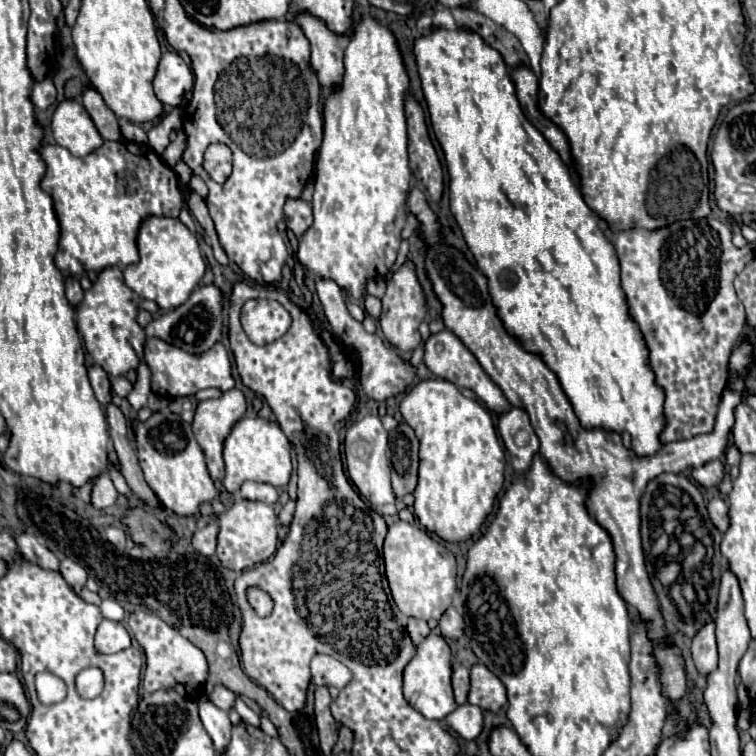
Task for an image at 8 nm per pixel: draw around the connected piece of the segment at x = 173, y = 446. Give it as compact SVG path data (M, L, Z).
M170 410L154 412L146 422L136 424L136 454L148 486L156 498L178 516L194 516L202 502L218 498L218 488L210 478L204 462L204 452L198 446L194 432L180 414Z

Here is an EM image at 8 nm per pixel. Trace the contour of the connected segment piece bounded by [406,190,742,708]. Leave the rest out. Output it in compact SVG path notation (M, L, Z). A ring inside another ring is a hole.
M412 190L408 194L406 206L408 212L414 212L418 216L420 234L428 246L426 270L434 284L434 292L438 294L444 306L442 318L446 328L452 330L466 344L466 348L478 358L480 366L500 386L508 402L512 406L522 408L528 414L540 438L540 456L546 460L552 474L568 484L586 480L588 512L610 534L614 544L616 588L622 600L628 606L632 606L638 612L638 616L642 616L642 622L646 624L646 634L650 640L654 640L654 660L658 660L660 666L662 694L668 698L672 708L676 708L680 698L686 694L686 664L680 648L668 636L666 622L662 618L656 594L652 590L644 566L644 552L640 544L640 496L646 484L662 472L686 472L724 456L728 448L728 434L734 426L734 410L738 404L742 404L742 392L734 392L728 386L724 388L712 432L694 436L690 440L678 440L674 444L666 444L658 454L648 458L638 458L634 452L624 448L622 438L616 432L582 428L564 390L560 388L556 374L548 370L548 366L542 362L540 356L522 350L520 344L506 332L488 294L488 282L484 274L478 272L458 250L442 244L436 214L428 208L424 194L420 190Z

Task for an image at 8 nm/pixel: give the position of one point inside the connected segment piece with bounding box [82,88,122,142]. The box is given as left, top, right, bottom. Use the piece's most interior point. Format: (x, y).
(107, 124)

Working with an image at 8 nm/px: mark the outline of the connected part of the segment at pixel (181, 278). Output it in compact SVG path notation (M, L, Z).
M148 216L138 230L140 262L130 264L124 270L124 282L138 296L158 302L162 310L172 310L188 300L192 290L200 284L206 264L200 252L200 244L194 232L190 232L178 218Z

